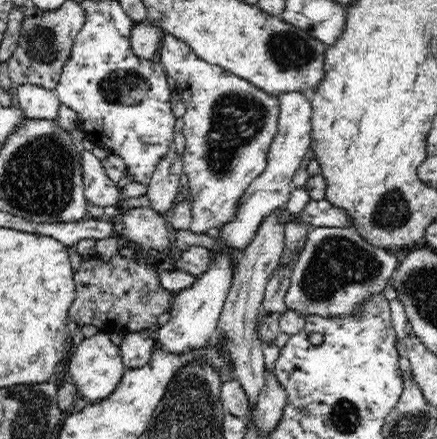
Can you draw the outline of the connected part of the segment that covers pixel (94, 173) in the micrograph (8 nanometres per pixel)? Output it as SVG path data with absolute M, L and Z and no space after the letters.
M81 150L82 182L87 202L103 208L119 206L121 189L107 176L102 161L89 150Z

